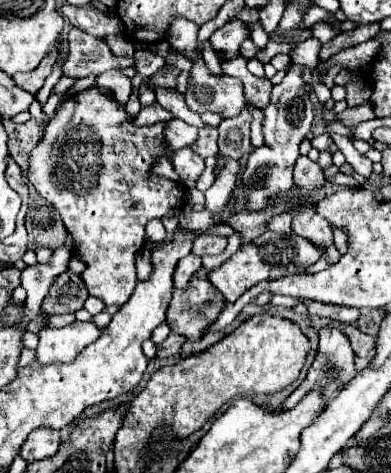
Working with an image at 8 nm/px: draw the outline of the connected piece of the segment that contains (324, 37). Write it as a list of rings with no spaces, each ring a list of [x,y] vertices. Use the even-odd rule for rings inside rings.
[[[319,22],[319,24],[315,24],[313,28],[309,28],[311,32],[313,32],[313,36],[321,42],[321,44],[325,44],[325,42],[329,42],[329,40],[333,40],[339,32],[335,32],[333,30],[333,26],[329,26],[329,24],[325,24],[325,22]]]

